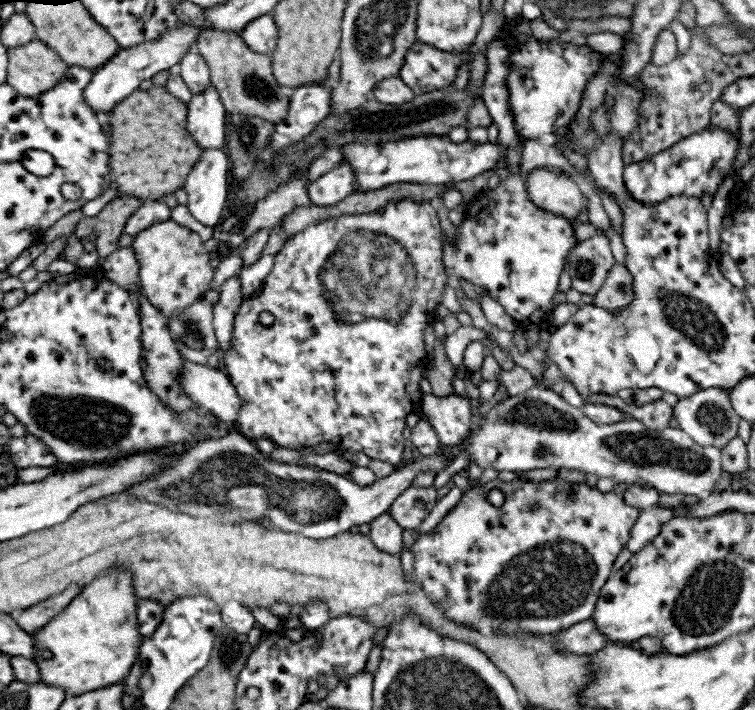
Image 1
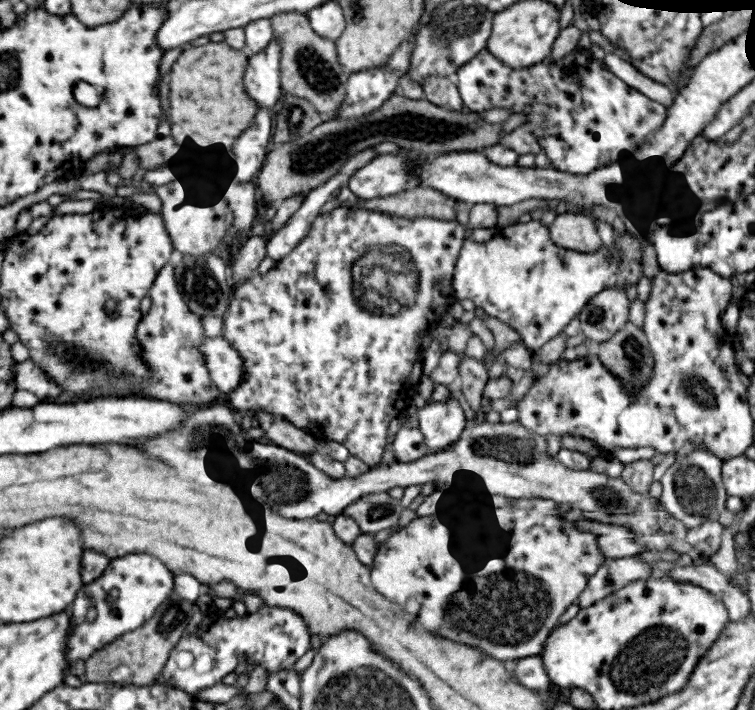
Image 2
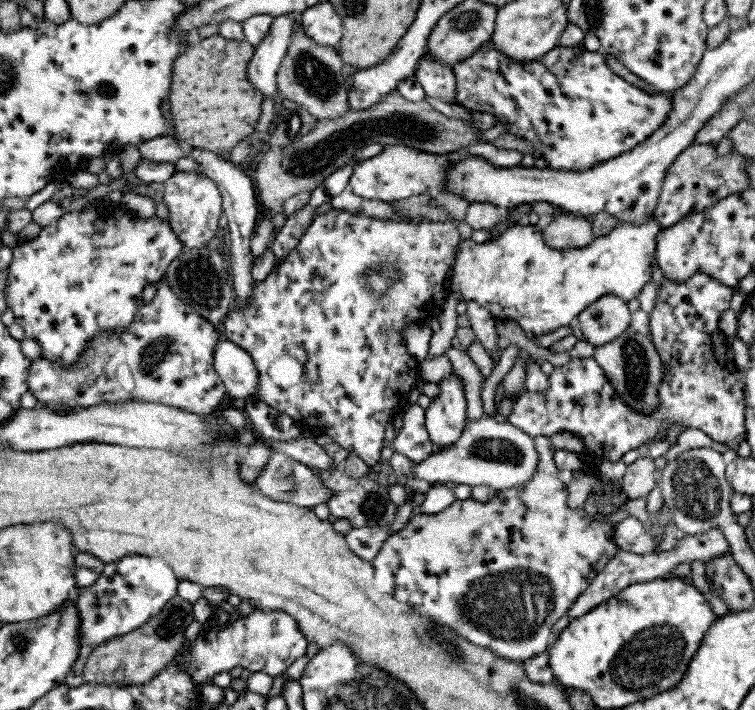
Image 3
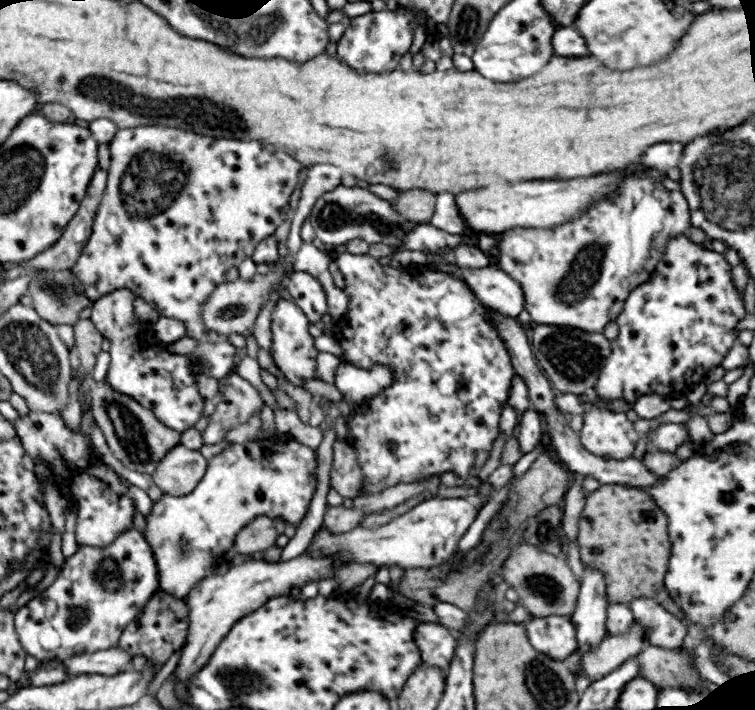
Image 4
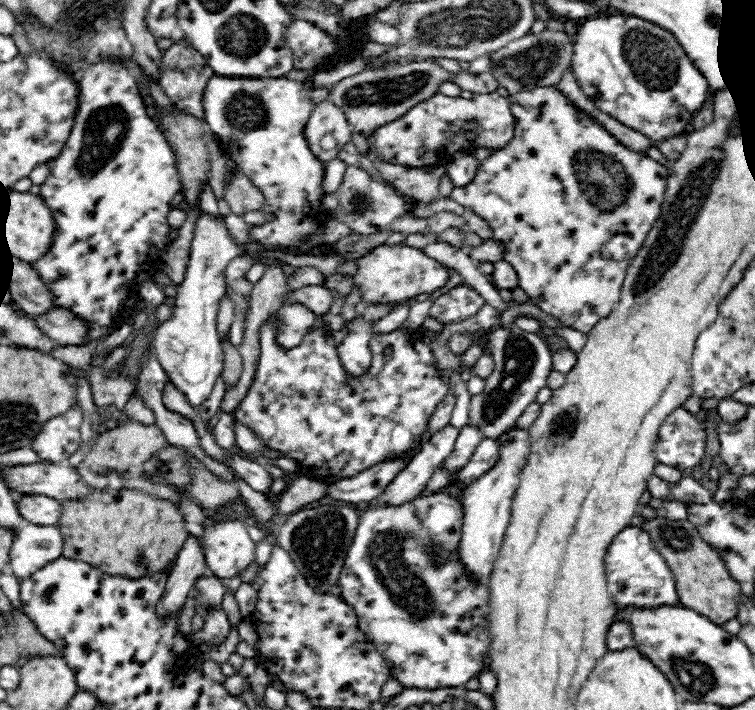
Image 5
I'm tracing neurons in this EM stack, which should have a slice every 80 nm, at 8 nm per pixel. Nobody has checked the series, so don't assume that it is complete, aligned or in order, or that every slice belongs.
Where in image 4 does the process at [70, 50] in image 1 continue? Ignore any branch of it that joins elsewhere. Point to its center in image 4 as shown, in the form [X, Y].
[750, 629]

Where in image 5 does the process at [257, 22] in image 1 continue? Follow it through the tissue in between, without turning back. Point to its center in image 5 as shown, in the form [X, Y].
[55, 440]

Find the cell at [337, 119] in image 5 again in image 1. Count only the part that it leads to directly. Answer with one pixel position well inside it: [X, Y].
[591, 261]

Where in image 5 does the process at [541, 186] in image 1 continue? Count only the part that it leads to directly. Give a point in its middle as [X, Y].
[241, 194]

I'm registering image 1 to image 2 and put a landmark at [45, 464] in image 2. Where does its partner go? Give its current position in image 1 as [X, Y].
[76, 532]

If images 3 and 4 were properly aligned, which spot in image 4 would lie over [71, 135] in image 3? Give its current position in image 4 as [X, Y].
[745, 442]

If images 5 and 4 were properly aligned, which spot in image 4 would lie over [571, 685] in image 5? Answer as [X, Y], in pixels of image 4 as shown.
[638, 74]

